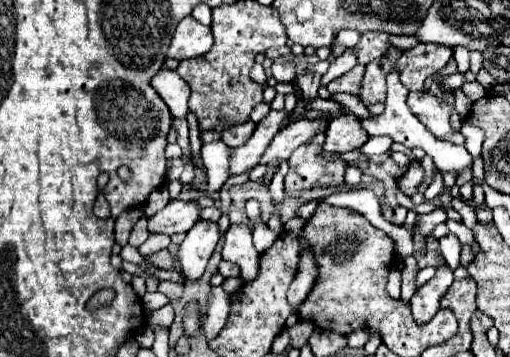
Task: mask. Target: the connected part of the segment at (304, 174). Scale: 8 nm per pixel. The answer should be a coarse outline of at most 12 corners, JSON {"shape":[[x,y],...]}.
{"shape":[[322,135],[288,159],[284,191],[338,187],[346,167],[368,169],[368,157],[326,161],[318,155]]}

